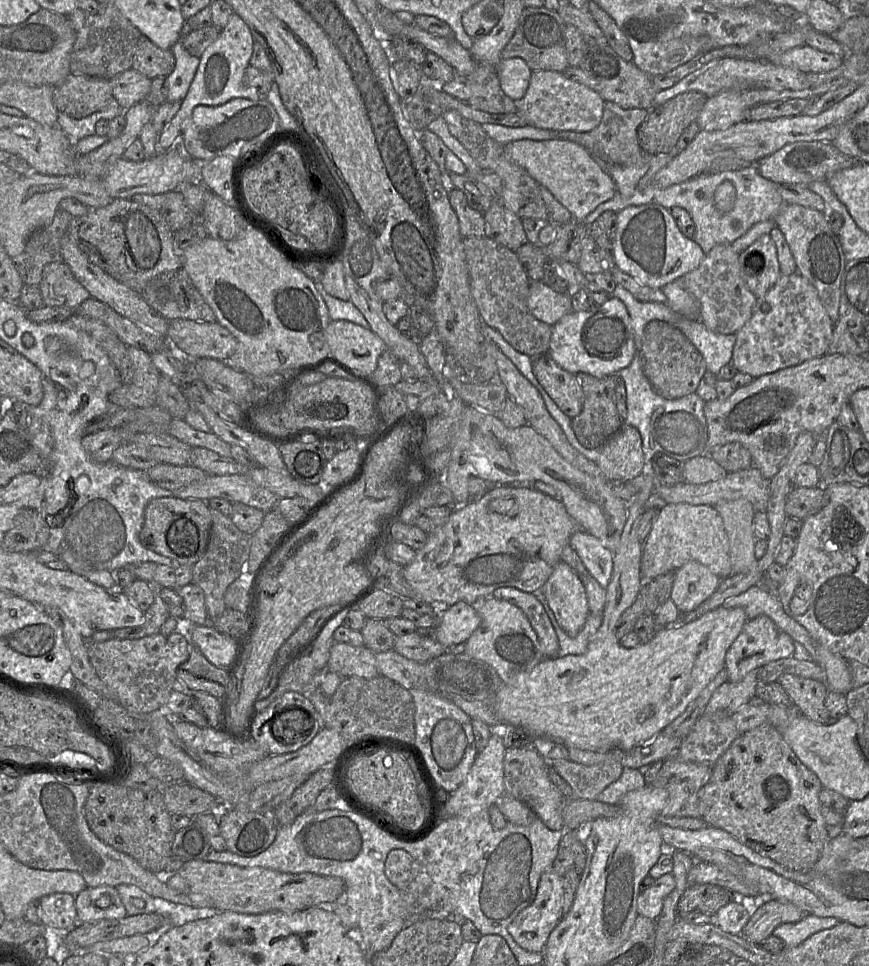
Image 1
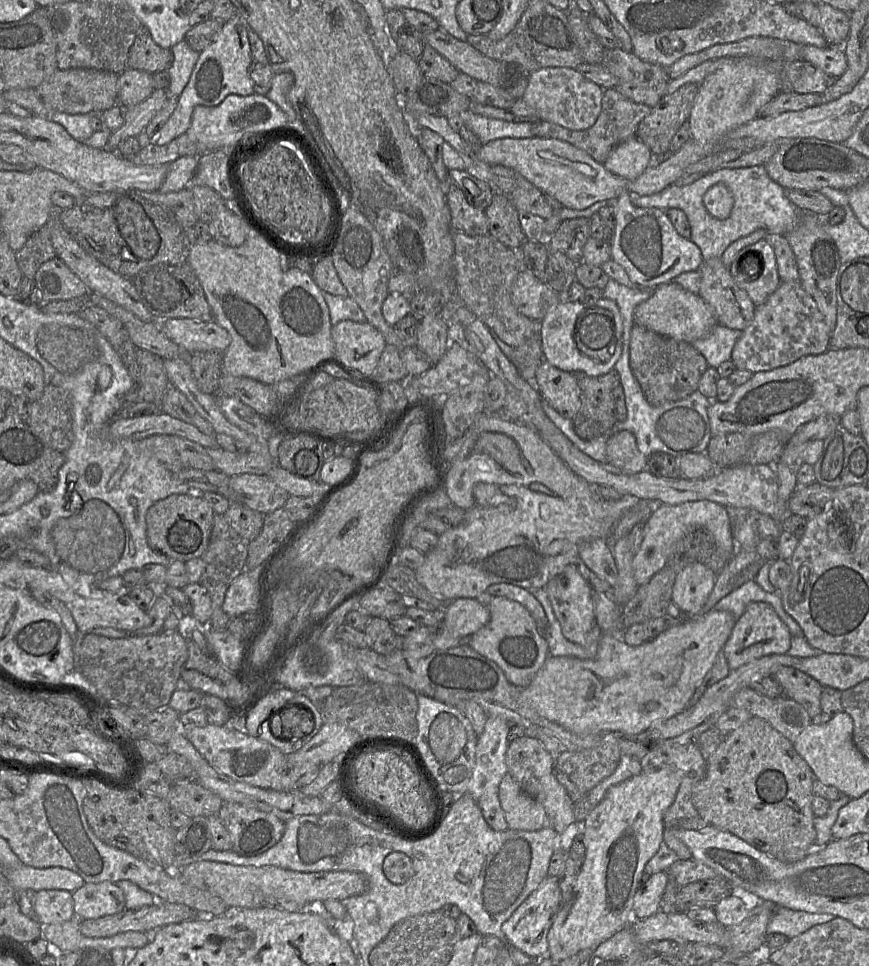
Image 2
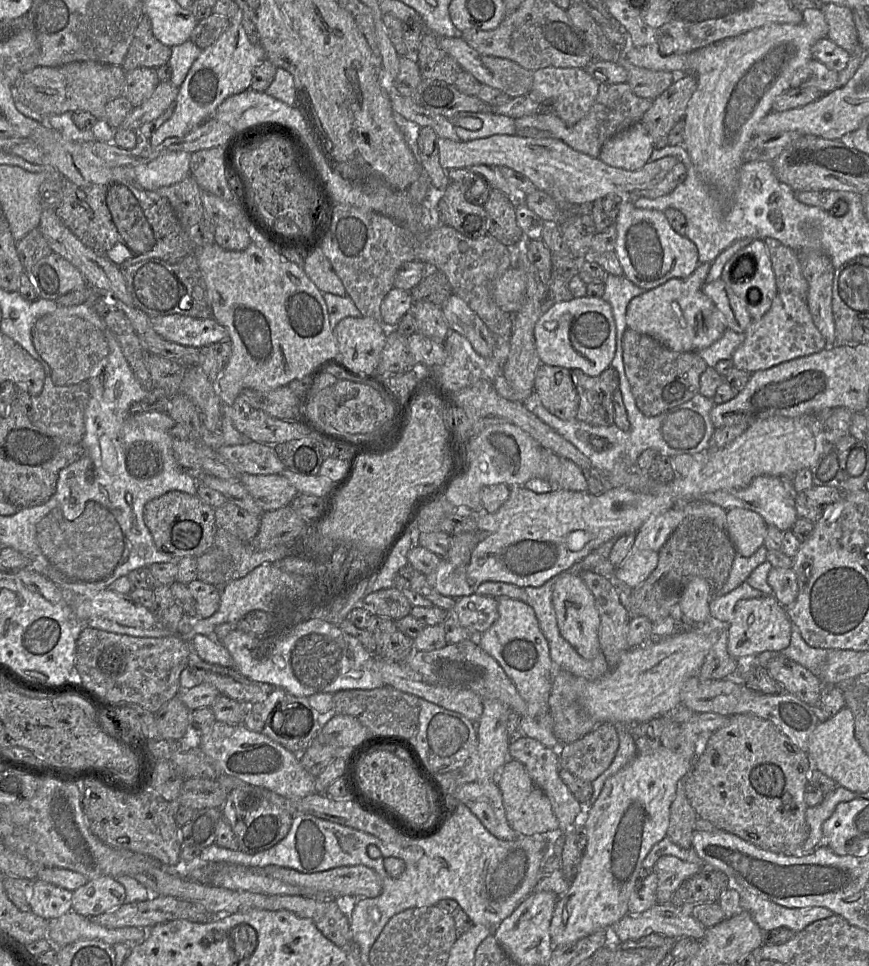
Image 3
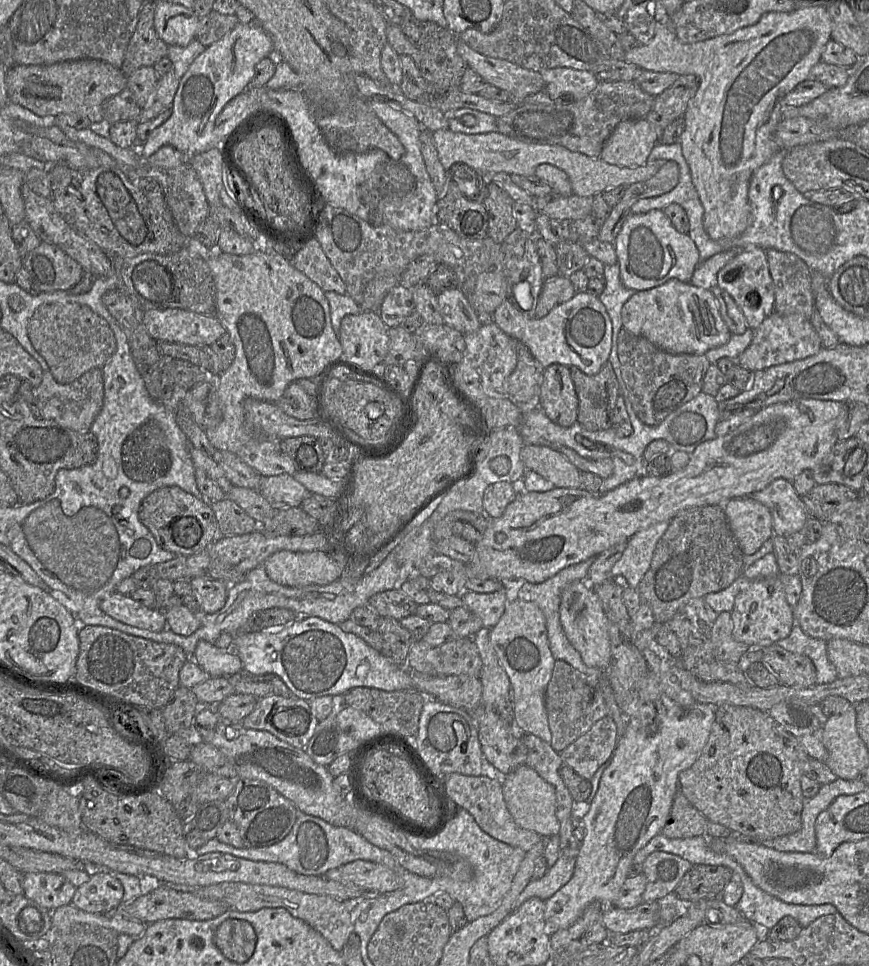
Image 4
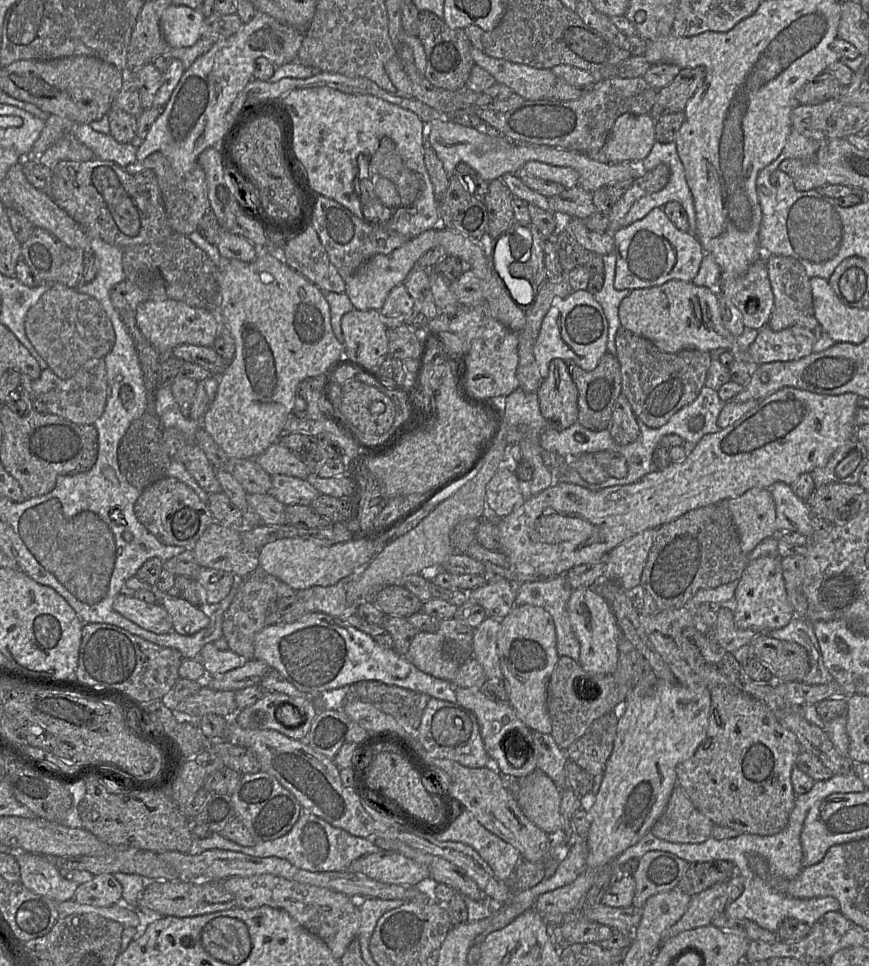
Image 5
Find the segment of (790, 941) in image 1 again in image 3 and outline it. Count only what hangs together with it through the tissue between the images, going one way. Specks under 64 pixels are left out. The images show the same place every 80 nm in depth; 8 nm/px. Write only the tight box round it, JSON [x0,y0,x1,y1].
[734,886,834,933]

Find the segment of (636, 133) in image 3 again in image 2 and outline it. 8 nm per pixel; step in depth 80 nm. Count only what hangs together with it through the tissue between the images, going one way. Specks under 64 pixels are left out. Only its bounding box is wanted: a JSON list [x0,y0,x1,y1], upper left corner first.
[604,136,651,180]

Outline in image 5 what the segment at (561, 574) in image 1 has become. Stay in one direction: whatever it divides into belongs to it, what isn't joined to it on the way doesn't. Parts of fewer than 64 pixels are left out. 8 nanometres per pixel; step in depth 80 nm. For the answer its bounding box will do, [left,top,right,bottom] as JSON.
[567,586,621,674]

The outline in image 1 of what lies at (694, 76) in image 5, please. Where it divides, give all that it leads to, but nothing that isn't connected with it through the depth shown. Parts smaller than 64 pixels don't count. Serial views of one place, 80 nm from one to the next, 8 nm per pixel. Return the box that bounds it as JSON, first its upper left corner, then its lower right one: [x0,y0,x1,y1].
[637,91,707,153]

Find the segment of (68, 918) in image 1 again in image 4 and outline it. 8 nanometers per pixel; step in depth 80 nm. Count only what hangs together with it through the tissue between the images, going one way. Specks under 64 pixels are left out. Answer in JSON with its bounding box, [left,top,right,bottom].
[24,873,76,910]

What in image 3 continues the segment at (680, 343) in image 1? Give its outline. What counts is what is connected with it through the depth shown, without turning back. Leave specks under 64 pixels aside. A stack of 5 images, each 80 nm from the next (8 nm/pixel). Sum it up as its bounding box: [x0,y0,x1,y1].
[622,328,706,417]

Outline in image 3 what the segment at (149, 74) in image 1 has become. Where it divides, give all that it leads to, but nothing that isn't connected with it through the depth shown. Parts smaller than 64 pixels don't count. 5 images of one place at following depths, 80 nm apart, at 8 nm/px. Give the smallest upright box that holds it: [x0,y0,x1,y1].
[122,14,171,72]

